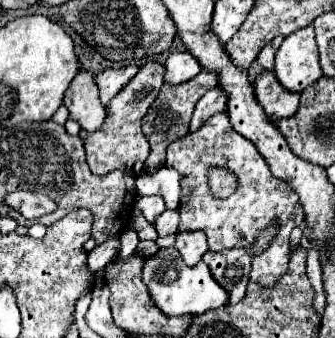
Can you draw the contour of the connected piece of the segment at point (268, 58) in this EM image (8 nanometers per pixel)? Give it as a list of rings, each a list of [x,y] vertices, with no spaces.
[[[276,37],[276,39],[272,39],[272,41],[270,41],[268,45],[264,45],[264,49],[260,51],[260,55],[258,55],[258,63],[260,63],[264,69],[272,69],[272,67],[274,67],[274,53],[278,51],[282,39],[284,39],[284,37]]]

